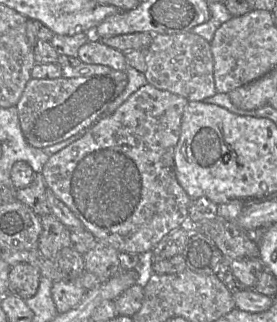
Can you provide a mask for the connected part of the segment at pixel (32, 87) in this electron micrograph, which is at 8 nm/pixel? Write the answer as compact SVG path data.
M112 69L108 74L73 78L31 78L16 105L21 129L26 141L35 148L44 149L88 130L107 107L126 88L126 71Z

